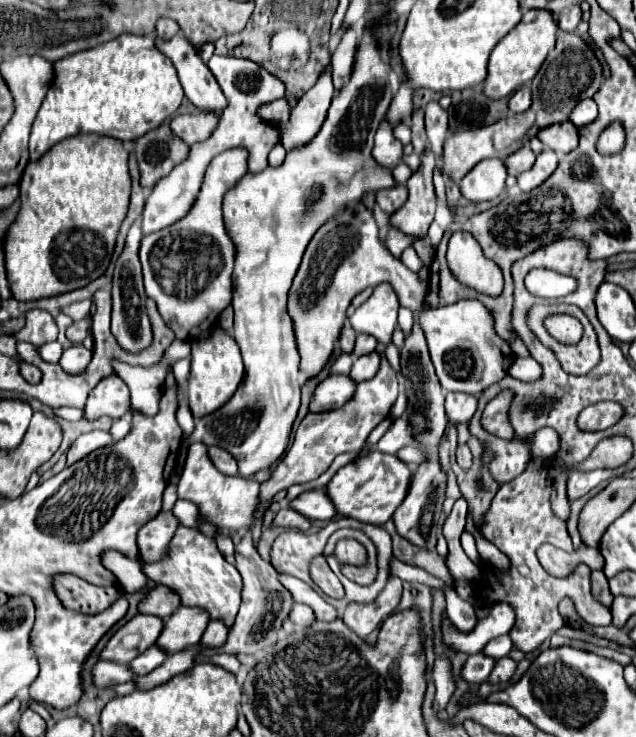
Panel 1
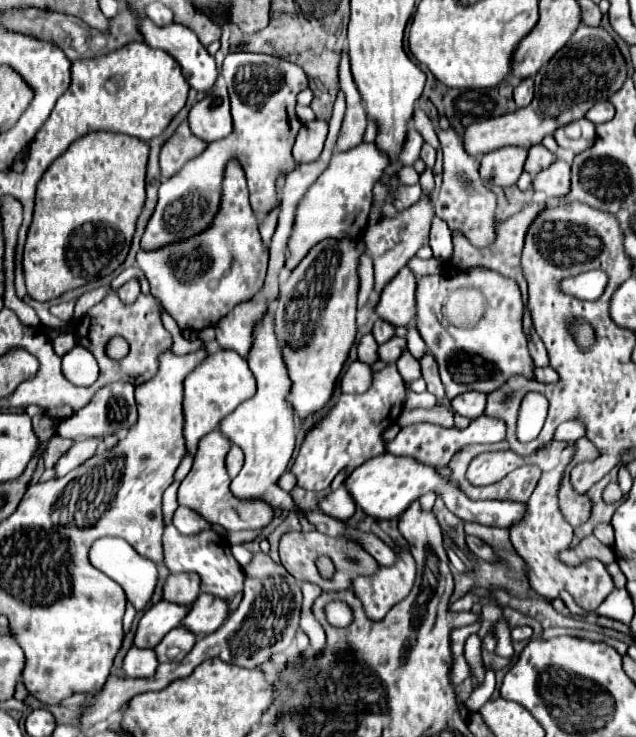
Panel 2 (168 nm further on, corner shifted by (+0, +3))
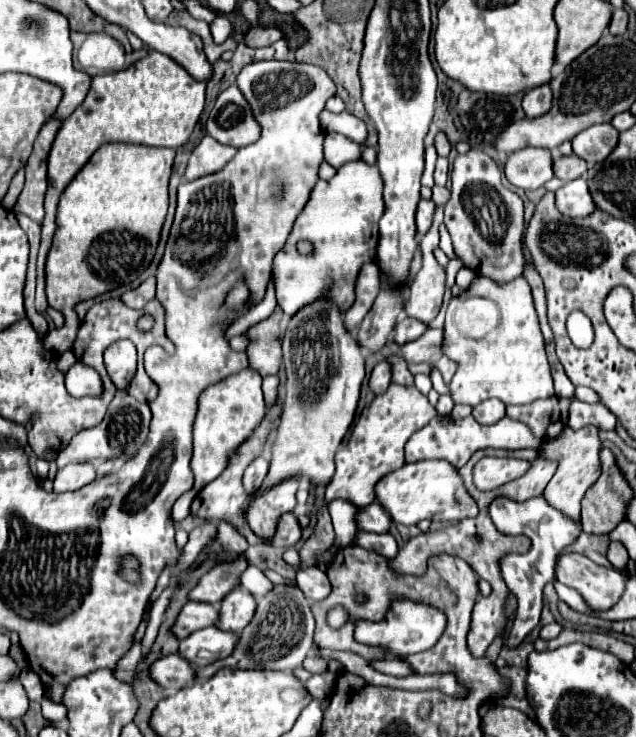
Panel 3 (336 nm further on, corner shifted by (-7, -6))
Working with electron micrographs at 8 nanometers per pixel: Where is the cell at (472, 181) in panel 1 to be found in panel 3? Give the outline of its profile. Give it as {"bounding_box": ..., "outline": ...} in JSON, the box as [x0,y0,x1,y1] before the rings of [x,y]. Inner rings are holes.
{"bounding_box":[504,147,554,191],"outline":[[[526,147],[508,155],[504,163],[504,173],[514,187],[520,187],[524,191],[538,189],[554,177],[550,161],[552,153],[548,149]]]}

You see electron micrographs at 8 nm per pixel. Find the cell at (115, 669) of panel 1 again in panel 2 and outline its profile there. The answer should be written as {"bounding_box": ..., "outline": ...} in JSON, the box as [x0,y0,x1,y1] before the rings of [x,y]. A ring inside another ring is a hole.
{"bounding_box":[123,646,159,678],"outline":[[[133,646],[123,662],[123,670],[129,678],[147,678],[155,674],[155,668],[159,666],[155,650],[153,648],[137,648]]]}

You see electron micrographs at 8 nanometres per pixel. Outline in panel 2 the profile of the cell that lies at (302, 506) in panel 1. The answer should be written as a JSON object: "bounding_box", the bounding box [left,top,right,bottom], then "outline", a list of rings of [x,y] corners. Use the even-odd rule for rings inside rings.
{"bounding_box":[319,486,357,520],"outline":[[[341,486],[335,492],[331,492],[329,496],[325,496],[319,502],[319,508],[321,508],[321,512],[325,512],[337,520],[349,520],[357,510],[357,506],[345,486]]]}

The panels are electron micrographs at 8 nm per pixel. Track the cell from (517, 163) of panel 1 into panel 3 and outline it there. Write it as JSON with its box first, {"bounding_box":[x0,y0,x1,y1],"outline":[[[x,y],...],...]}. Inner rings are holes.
{"bounding_box":[552,155,588,181],"outline":[[[554,155],[554,159],[552,159],[552,169],[554,169],[554,175],[556,175],[558,179],[562,179],[562,181],[572,181],[572,179],[582,177],[588,167],[586,167],[586,161],[582,161],[582,159],[576,157],[576,155],[568,155],[568,157],[564,157],[564,155],[556,157],[556,155]]]}

